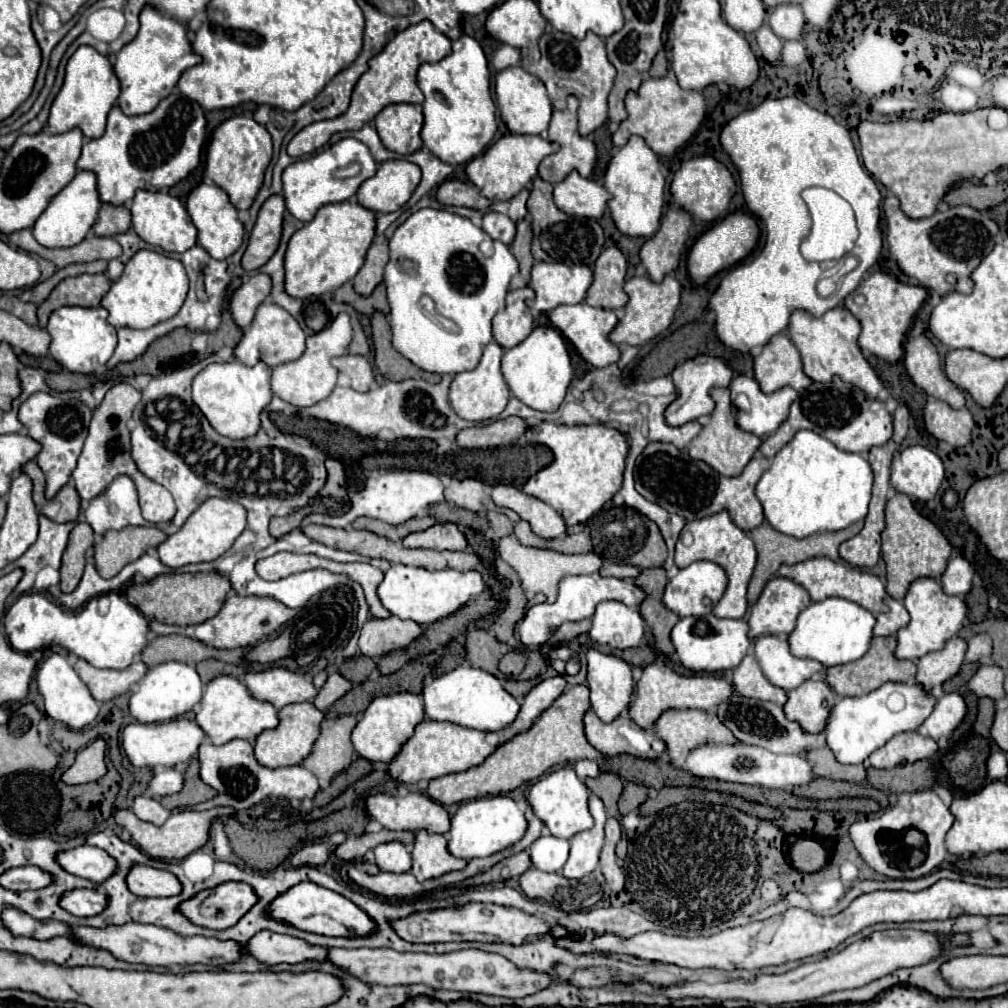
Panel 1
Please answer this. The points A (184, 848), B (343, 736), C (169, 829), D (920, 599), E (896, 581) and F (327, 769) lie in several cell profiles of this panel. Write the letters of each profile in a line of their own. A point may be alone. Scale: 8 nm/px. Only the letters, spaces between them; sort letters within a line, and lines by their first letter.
A C
B F
D
E

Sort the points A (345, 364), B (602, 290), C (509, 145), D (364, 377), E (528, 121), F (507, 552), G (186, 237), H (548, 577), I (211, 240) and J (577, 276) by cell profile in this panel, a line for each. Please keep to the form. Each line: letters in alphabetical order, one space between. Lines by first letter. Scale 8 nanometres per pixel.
A D
B
C
E
F H
G
I
J

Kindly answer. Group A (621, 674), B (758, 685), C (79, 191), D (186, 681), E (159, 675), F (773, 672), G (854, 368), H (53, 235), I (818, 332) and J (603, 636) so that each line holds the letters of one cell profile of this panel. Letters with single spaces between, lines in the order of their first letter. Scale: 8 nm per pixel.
A
B
C H
D E
F
G I
J

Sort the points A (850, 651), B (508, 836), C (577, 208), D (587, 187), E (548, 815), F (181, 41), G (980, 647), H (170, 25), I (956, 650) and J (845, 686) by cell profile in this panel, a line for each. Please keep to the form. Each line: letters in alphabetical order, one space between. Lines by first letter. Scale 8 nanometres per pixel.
A
B
C D
E
F H
G
I
J

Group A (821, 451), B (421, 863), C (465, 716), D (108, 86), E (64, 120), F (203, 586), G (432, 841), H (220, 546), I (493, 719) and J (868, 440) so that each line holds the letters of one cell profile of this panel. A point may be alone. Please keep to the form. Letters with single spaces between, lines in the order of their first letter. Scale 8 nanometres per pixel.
A
B G
C I
D E
F
H
J

